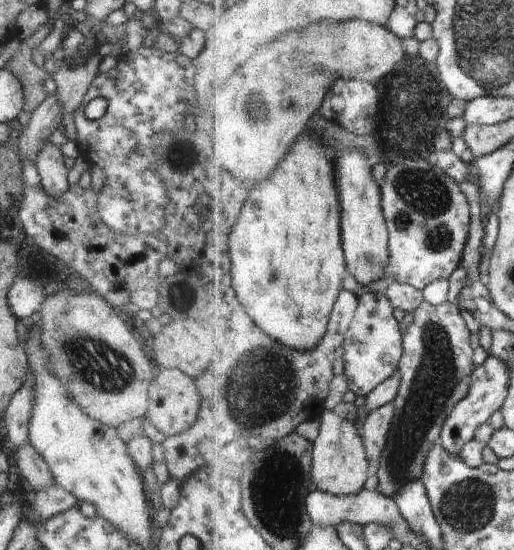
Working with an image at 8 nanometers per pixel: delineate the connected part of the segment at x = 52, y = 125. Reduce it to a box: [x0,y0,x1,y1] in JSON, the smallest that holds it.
[18,91,64,165]

